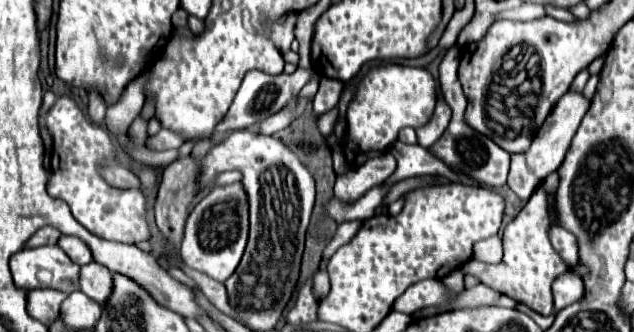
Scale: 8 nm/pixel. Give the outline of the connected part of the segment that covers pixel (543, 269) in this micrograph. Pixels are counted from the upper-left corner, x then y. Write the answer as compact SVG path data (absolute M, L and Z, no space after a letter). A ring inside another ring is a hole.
M543 188L535 190L535 194L529 198L529 202L523 206L523 210L513 218L503 232L503 260L499 264L483 264L469 260L463 266L465 274L475 276L481 284L511 296L519 304L525 304L527 308L549 316L553 312L553 296L551 296L551 284L553 280L567 270L567 264L561 260L561 256L553 250L547 230L551 226L549 218L549 202Z

